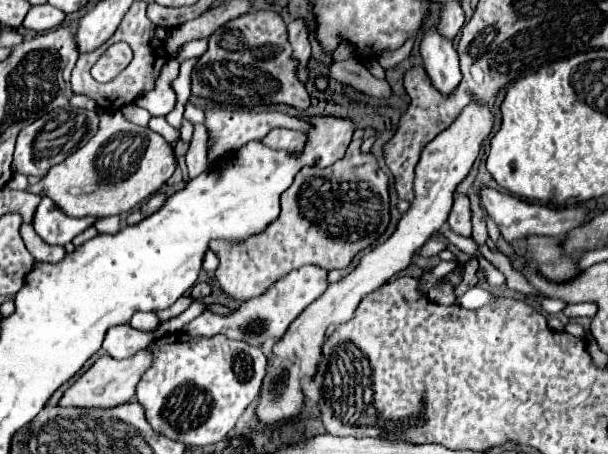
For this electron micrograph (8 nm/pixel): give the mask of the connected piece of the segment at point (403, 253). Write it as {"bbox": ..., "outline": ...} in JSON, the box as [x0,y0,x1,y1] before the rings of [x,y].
{"bbox":[256,101,492,423],"outline":[[[474,101],[458,115],[458,119],[446,131],[442,131],[434,141],[430,141],[424,147],[422,157],[416,165],[414,199],[410,203],[410,209],[398,221],[398,227],[394,229],[394,233],[382,245],[366,253],[360,259],[360,263],[350,273],[346,273],[338,283],[330,283],[328,289],[312,305],[308,305],[302,311],[302,315],[288,327],[286,335],[274,343],[272,355],[280,357],[282,363],[278,367],[268,363],[268,373],[264,377],[264,385],[262,385],[258,407],[256,407],[258,419],[262,423],[274,423],[274,421],[288,419],[300,413],[302,403],[304,403],[300,379],[306,375],[312,377],[316,373],[316,365],[322,355],[326,329],[332,323],[346,323],[348,319],[352,319],[358,303],[374,289],[388,283],[394,275],[402,273],[414,261],[420,247],[434,233],[440,231],[440,227],[446,223],[450,215],[450,209],[454,203],[454,191],[470,173],[480,153],[480,145],[490,133],[490,129],[492,129],[490,109]]]}

